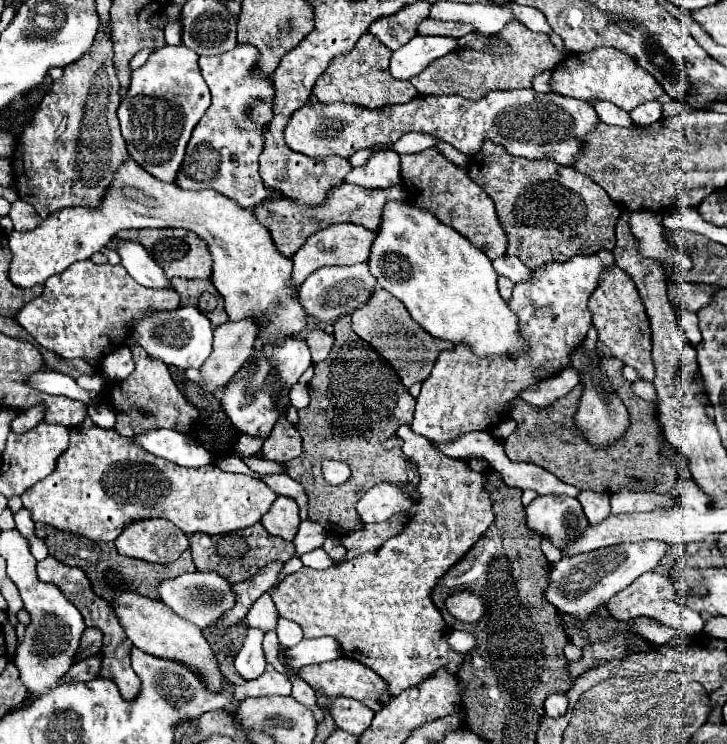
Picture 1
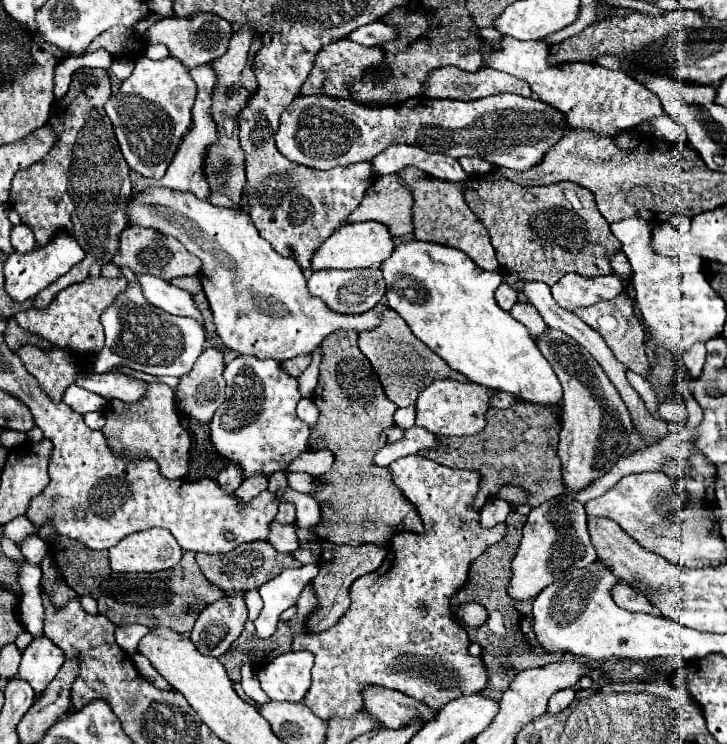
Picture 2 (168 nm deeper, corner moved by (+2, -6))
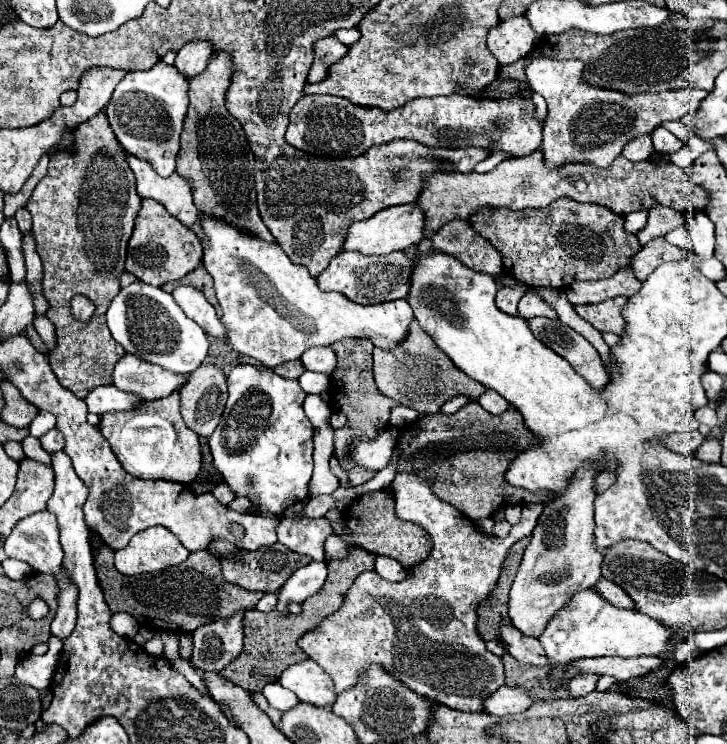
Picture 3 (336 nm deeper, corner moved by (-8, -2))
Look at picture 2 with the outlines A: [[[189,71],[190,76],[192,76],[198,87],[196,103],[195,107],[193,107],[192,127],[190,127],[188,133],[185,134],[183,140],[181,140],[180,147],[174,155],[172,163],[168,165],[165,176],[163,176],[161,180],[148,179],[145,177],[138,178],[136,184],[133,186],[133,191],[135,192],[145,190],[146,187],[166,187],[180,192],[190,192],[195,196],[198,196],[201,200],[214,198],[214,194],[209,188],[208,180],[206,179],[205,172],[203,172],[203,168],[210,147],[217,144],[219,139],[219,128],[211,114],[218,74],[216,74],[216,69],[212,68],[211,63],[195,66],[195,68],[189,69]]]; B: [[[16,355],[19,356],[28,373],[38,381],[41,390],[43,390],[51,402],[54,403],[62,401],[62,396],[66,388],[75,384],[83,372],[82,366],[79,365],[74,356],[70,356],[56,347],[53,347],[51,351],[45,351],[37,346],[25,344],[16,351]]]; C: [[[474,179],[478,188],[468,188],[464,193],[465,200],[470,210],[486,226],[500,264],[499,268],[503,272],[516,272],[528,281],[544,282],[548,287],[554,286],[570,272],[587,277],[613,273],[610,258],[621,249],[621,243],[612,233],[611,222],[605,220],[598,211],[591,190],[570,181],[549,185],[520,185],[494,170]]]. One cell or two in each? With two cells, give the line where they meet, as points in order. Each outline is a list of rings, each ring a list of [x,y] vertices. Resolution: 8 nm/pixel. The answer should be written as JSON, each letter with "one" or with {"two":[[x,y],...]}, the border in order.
{"A":"one","B":"one","C":"one"}

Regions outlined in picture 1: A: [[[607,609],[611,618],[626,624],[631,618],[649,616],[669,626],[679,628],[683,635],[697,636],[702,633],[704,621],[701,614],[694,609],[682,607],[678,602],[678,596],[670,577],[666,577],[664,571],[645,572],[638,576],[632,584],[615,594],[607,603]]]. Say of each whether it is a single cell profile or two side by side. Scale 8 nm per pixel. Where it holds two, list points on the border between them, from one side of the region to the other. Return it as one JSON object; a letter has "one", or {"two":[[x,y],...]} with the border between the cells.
{"A":"one"}

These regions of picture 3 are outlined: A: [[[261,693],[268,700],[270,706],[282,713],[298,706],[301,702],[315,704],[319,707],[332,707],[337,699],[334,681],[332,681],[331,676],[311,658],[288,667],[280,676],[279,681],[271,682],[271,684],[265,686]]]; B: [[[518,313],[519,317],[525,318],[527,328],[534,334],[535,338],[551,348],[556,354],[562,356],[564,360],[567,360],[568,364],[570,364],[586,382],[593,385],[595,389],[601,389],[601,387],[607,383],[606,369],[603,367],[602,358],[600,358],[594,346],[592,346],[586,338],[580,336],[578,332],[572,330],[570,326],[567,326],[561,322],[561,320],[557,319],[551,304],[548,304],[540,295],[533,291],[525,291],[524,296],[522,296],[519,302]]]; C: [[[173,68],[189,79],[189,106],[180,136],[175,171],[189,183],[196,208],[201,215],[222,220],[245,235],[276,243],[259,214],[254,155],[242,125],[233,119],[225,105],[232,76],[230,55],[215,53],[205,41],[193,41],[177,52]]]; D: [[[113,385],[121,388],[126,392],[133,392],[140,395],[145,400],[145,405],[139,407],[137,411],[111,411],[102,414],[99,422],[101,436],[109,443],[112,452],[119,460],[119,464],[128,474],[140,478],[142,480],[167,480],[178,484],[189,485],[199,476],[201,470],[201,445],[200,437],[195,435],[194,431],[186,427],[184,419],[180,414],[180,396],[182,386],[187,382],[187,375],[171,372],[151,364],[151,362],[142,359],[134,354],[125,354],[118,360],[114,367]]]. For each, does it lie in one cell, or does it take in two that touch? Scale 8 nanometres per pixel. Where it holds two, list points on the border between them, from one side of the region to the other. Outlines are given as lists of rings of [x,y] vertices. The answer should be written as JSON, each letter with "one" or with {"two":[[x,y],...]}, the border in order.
{"A":{"two":[[278,683],[288,688],[301,701]]},"B":{"two":[[555,318],[536,316],[531,317],[526,322]]},"C":{"two":[[215,54],[209,58],[203,70],[189,79]]},"D":{"two":[[178,392],[175,391],[170,395],[145,401]]}}

